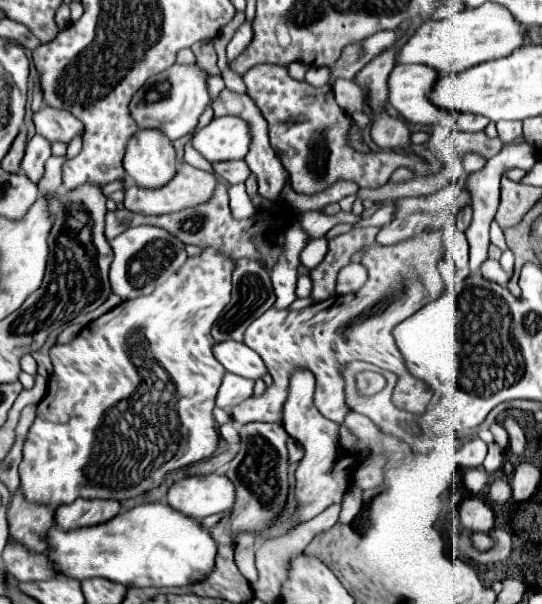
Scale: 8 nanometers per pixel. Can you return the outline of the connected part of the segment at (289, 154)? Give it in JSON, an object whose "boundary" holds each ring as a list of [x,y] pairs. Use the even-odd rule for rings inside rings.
{"boundary":[[[257,65],[243,75],[249,97],[259,107],[261,115],[269,123],[269,139],[277,157],[291,175],[293,189],[303,195],[315,195],[329,189],[337,181],[353,181],[361,189],[377,189],[385,185],[397,167],[409,167],[417,175],[431,173],[417,155],[379,151],[361,153],[349,145],[349,131],[353,127],[351,117],[341,111],[333,97],[331,85],[313,87],[307,81],[295,81],[289,77],[287,67]]]}

